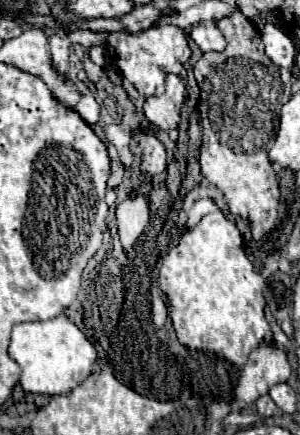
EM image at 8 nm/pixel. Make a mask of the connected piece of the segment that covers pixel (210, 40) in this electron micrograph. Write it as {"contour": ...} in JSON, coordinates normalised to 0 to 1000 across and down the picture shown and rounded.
{"contour":[[[663,53],[657,62],[637,67],[637,90],[663,103],[663,113],[677,122],[697,117],[743,117],[750,113],[750,85],[743,76],[723,67],[717,53]]]}

